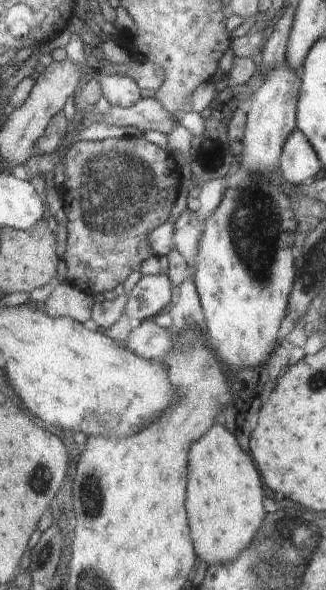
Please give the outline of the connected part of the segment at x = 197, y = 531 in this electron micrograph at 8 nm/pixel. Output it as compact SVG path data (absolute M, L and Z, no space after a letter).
M220 425L198 439L188 457L186 511L196 555L209 566L226 564L252 543L266 517L260 475L252 459L238 447L236 437Z

